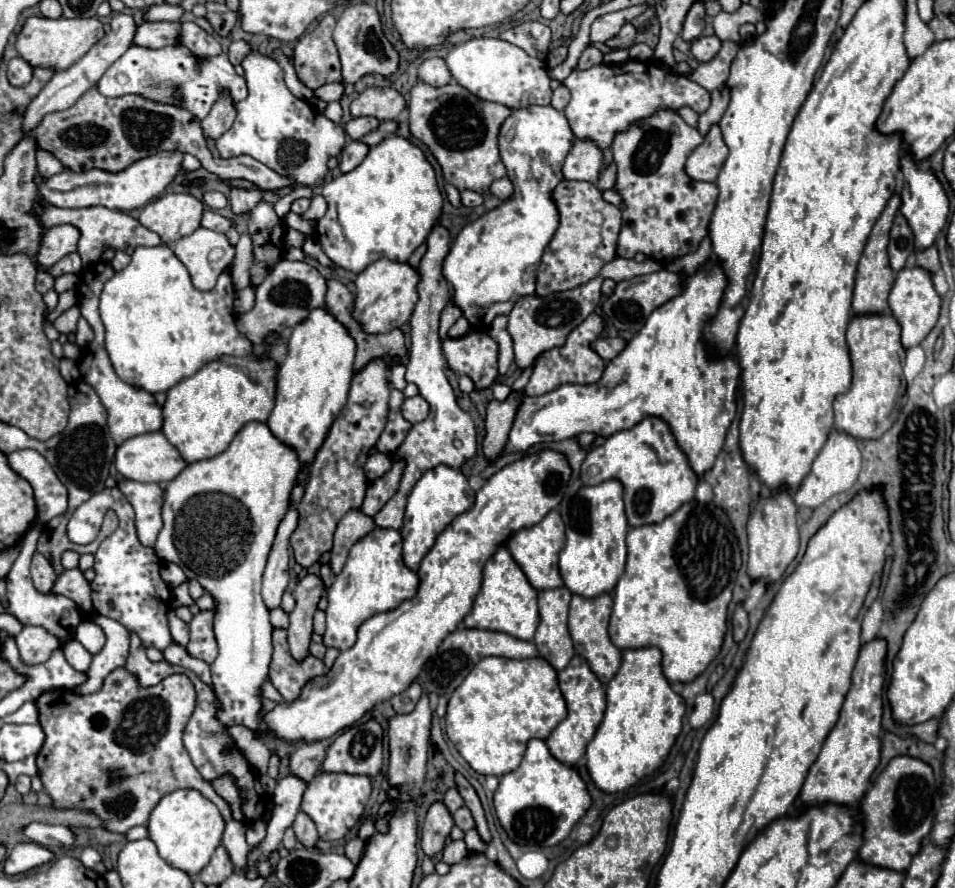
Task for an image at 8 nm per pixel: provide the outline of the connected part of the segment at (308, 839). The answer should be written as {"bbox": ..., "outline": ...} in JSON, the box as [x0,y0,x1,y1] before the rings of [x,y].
{"bbox":[292,813,318,847],"outline":[[[298,813],[296,819],[294,819],[294,825],[292,825],[298,841],[304,845],[304,847],[316,847],[318,843],[318,833],[316,833],[316,827],[314,827],[314,821],[306,815],[306,813]]]}

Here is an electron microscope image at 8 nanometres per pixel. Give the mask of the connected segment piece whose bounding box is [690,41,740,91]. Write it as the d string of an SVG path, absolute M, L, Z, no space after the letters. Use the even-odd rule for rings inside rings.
M724 41L720 53L718 53L712 61L700 63L690 77L692 77L696 83L704 85L708 91L720 89L720 87L726 83L728 75L730 75L730 65L732 65L732 61L736 59L738 47L740 47L740 45L734 43L734 41Z

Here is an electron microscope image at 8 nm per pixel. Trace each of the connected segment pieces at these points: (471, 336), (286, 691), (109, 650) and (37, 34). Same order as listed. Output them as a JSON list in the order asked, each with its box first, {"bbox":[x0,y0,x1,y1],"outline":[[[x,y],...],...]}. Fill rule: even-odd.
[{"bbox":[442,331,498,389],"outline":[[[470,331],[460,339],[448,339],[442,351],[450,369],[472,377],[476,389],[490,387],[498,377],[498,345],[488,333]]]},{"bbox":[268,629,326,701],"outline":[[[274,629],[272,643],[274,643],[274,655],[272,655],[268,679],[284,697],[284,701],[294,701],[300,695],[304,681],[324,675],[326,667],[322,659],[316,659],[312,655],[306,655],[302,661],[296,661],[288,651],[284,629]]]},{"bbox":[74,615,130,695],"outline":[[[96,615],[92,617],[92,621],[96,621],[96,625],[102,627],[106,635],[106,645],[102,647],[100,653],[92,657],[92,663],[86,671],[86,681],[74,689],[76,693],[82,695],[96,693],[102,687],[108,673],[112,673],[118,667],[124,667],[128,645],[130,645],[130,635],[118,621],[112,621],[110,617],[104,615]]]},{"bbox":[16,17,104,71],"outline":[[[30,17],[22,27],[16,39],[18,55],[28,61],[32,67],[44,67],[54,71],[64,71],[76,61],[80,61],[92,45],[96,45],[104,37],[102,23],[96,17],[84,19],[46,19],[46,17]]]}]

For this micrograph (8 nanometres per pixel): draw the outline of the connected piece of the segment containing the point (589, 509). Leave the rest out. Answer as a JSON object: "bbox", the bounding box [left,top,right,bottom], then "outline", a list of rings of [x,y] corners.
{"bbox":[560,479,628,597],"outline":[[[616,479],[604,481],[594,487],[582,487],[574,497],[566,497],[560,503],[560,515],[566,523],[566,547],[560,553],[560,575],[570,593],[580,597],[598,597],[600,593],[612,593],[616,581],[624,573],[626,563],[626,533],[628,521],[624,515],[622,485]]]}

